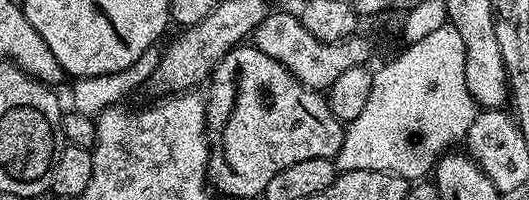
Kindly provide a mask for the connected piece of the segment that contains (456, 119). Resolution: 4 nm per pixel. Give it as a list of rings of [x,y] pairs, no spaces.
[[[446,21],[439,29],[427,33],[420,41],[402,46],[402,51],[390,63],[373,71],[371,94],[367,105],[345,127],[343,143],[361,143],[361,171],[382,171],[410,181],[421,181],[436,167],[438,159],[450,150],[452,143],[460,144],[471,121],[478,113],[477,102],[467,89],[467,53],[459,29]]]

